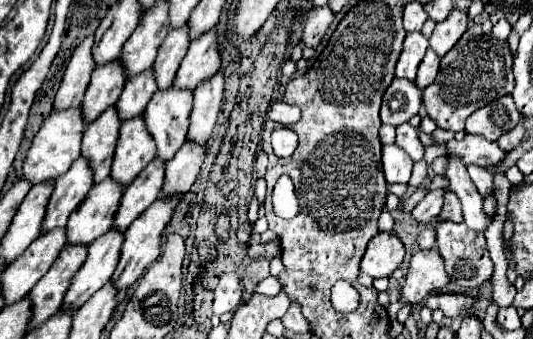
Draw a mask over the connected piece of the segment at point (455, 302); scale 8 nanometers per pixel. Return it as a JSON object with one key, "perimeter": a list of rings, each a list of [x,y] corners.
{"perimeter":[[[453,293],[453,295],[431,295],[425,303],[429,309],[441,309],[445,317],[453,319],[457,315],[461,315],[463,311],[471,309],[473,307],[473,297],[467,297],[467,295],[459,295],[459,293]]]}

